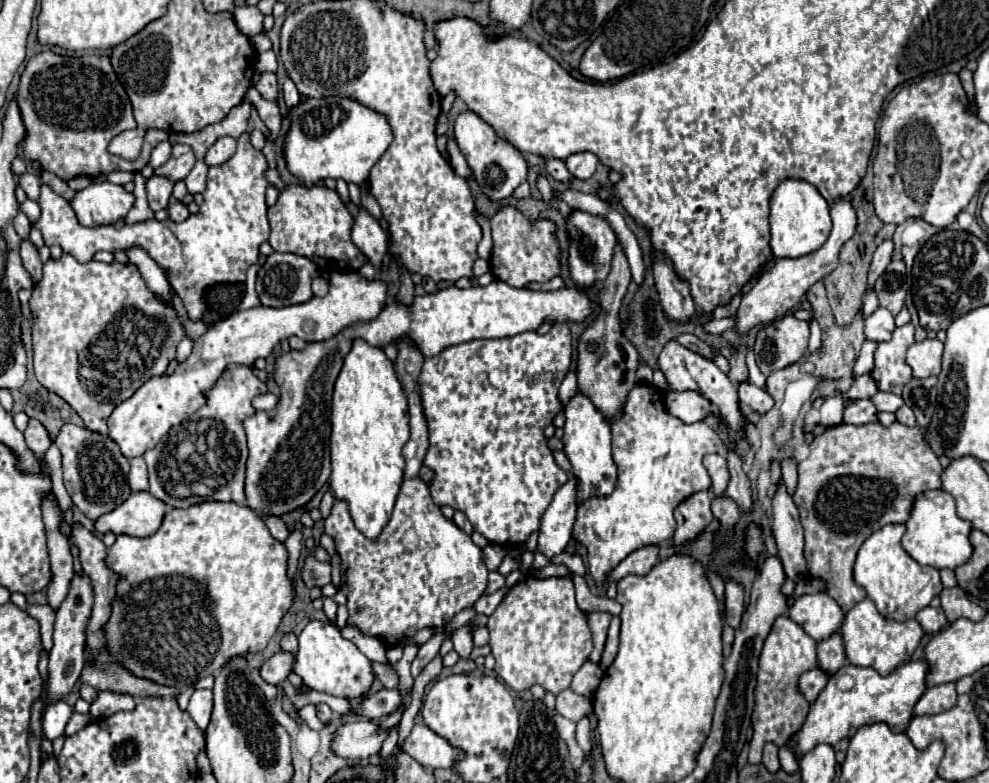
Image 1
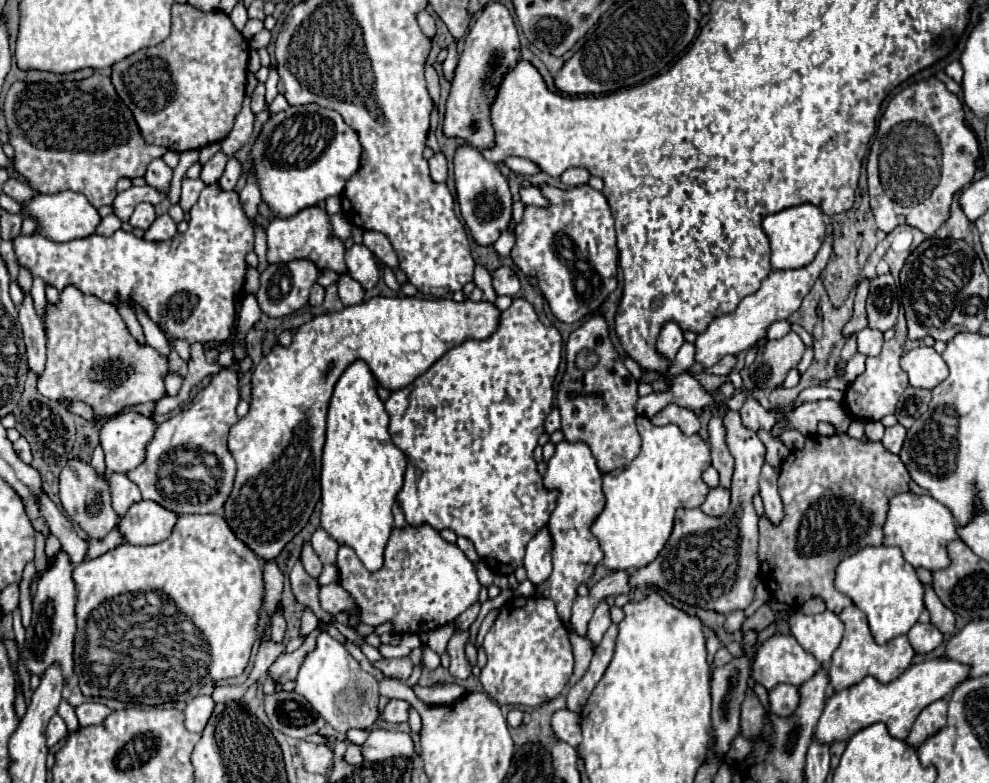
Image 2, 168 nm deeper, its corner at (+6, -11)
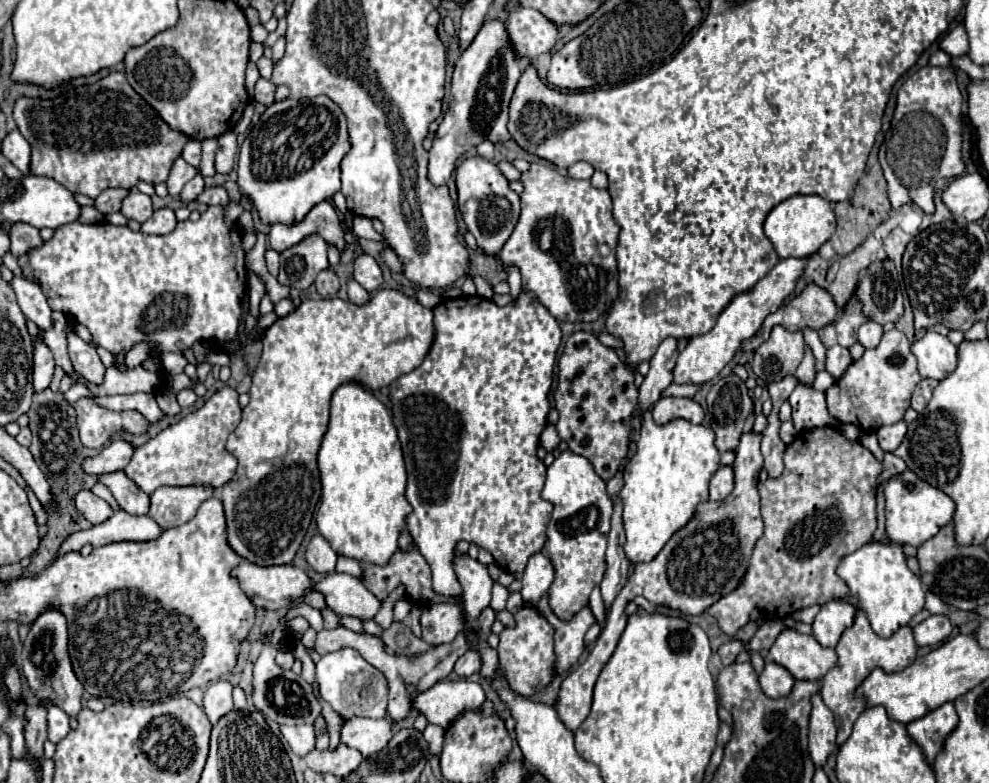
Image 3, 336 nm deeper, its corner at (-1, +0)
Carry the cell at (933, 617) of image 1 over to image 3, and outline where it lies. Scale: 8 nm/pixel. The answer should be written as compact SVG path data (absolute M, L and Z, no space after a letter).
M930 615L914 627L914 639L918 647L936 647L950 637L952 625L946 615Z

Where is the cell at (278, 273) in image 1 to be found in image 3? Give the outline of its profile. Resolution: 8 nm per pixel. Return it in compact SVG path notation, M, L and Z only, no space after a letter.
M314 233L280 253L278 281L294 289L306 289L314 283L316 275L328 267L326 241Z

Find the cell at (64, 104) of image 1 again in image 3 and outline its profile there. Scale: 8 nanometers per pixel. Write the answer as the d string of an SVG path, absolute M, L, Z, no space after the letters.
M112 71L108 77L92 83L90 87L70 89L56 99L18 99L14 105L14 121L18 131L26 137L32 147L32 175L44 175L72 193L82 193L88 197L98 197L102 189L122 187L134 189L138 181L150 185L164 183L174 161L182 155L182 149L190 137L174 131L162 117L132 89L124 73Z

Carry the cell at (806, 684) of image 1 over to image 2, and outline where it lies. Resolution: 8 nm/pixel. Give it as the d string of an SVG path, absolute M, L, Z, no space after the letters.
M779 684L779 688L773 688L769 692L771 710L773 710L773 714L777 714L781 718L791 716L797 710L799 700L801 700L799 686L793 686L793 684Z

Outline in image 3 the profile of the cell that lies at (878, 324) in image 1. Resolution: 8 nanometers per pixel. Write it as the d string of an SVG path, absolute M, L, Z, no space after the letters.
M866 321L860 329L858 329L858 341L866 347L866 349L872 349L880 343L880 337L882 337L882 327L874 321Z

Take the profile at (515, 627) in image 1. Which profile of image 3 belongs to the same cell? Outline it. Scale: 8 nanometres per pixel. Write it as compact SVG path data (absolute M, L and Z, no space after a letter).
M524 605L514 617L516 627L506 627L500 633L500 667L516 693L520 693L522 697L532 697L534 693L542 691L554 677L554 627L538 613L538 609L530 605Z

